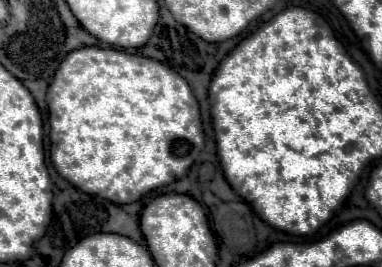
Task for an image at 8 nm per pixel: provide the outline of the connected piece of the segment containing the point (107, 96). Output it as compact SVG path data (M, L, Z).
M79 48L79 50L73 50L65 56L65 60L59 64L55 76L53 76L53 82L49 84L49 90L47 90L47 104L49 104L49 140L53 142L51 148L49 148L49 154L51 154L51 162L55 166L55 170L65 178L69 180L75 188L87 192L87 194L93 194L95 196L101 196L113 204L129 204L129 202L135 202L139 200L143 194L159 188L159 186L165 186L165 184L171 184L179 178L185 176L185 172L191 168L191 164L197 160L199 152L203 150L203 128L201 128L201 118L199 118L199 104L187 84L185 78L181 78L175 70L171 70L169 66L157 62L157 60L151 60L151 58L145 58L145 56L135 56L135 54L129 54L129 52L123 52L123 50L113 50L113 48Z

